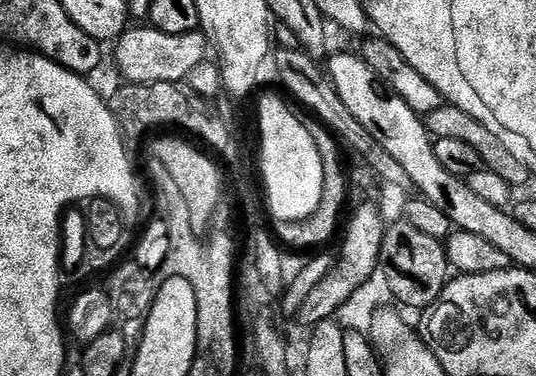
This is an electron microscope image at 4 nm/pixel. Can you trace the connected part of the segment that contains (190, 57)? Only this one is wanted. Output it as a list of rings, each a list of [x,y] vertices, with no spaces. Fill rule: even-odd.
[[[127,28],[118,35],[115,47],[115,62],[131,84],[144,82],[178,82],[182,83],[189,72],[201,64],[209,54],[209,42],[198,29],[188,34],[167,35],[154,28],[132,30]],[[208,50],[208,54],[207,54]]]

